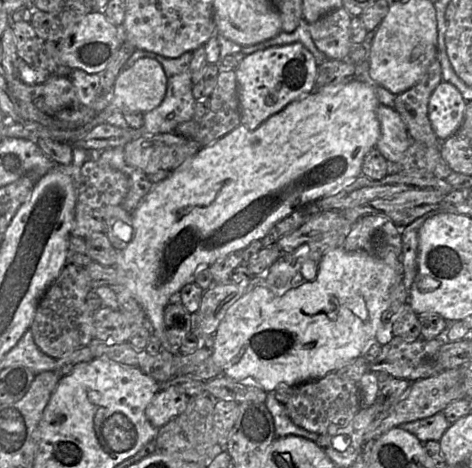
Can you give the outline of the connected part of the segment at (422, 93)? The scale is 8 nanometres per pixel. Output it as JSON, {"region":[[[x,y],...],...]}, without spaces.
{"region":[[[435,59],[418,83],[395,98],[394,108],[400,114],[411,140],[427,146],[440,146],[442,142],[436,137],[428,118],[430,96],[441,81],[441,64]]]}

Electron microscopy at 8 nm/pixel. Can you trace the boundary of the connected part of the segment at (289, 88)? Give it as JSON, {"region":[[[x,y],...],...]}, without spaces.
{"region":[[[301,43],[270,47],[245,56],[235,73],[240,124],[257,129],[294,100],[312,93],[317,68],[315,58]]]}

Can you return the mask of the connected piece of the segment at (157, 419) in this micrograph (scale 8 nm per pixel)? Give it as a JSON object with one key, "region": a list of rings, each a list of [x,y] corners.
{"region":[[[172,387],[160,390],[147,406],[146,417],[154,427],[160,429],[185,411],[188,399],[187,395]]]}

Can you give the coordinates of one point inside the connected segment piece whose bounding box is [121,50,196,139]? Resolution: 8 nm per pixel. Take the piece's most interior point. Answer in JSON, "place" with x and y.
{"place":[177,107]}

